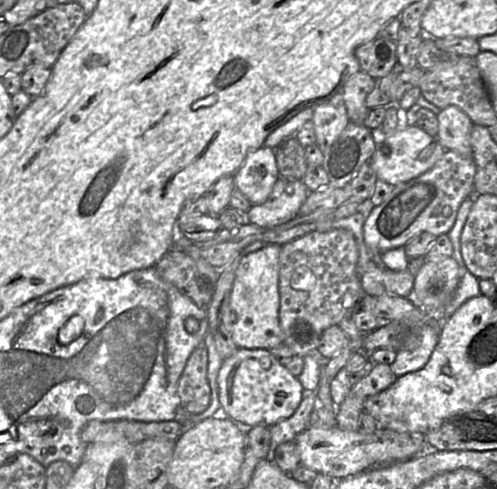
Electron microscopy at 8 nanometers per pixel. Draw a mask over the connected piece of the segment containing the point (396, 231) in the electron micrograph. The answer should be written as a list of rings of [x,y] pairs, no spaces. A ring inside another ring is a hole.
[[[446,151],[435,165],[420,176],[395,185],[387,198],[375,207],[369,207],[364,223],[367,247],[381,253],[404,247],[422,232],[438,237],[453,227],[462,202],[474,194],[476,165],[472,156]]]

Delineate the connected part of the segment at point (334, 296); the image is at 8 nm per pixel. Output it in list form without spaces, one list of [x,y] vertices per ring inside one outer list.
[[[344,229],[315,230],[282,245],[279,257],[279,321],[284,334],[283,345],[288,346],[295,355],[304,357],[316,350],[323,331],[350,314],[365,294],[356,271],[358,258],[359,249],[354,235]]]

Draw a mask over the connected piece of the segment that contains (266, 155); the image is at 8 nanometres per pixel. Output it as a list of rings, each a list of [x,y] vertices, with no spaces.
[[[264,146],[248,153],[244,163],[233,174],[235,188],[240,190],[252,205],[260,205],[268,199],[279,177],[275,151]]]

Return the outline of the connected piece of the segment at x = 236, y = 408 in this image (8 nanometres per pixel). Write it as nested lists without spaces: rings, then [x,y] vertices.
[[[238,348],[231,356],[223,359],[217,376],[217,384],[221,412],[244,428],[251,428],[256,425],[270,427],[289,418],[304,397],[304,388],[301,382],[268,349]]]

